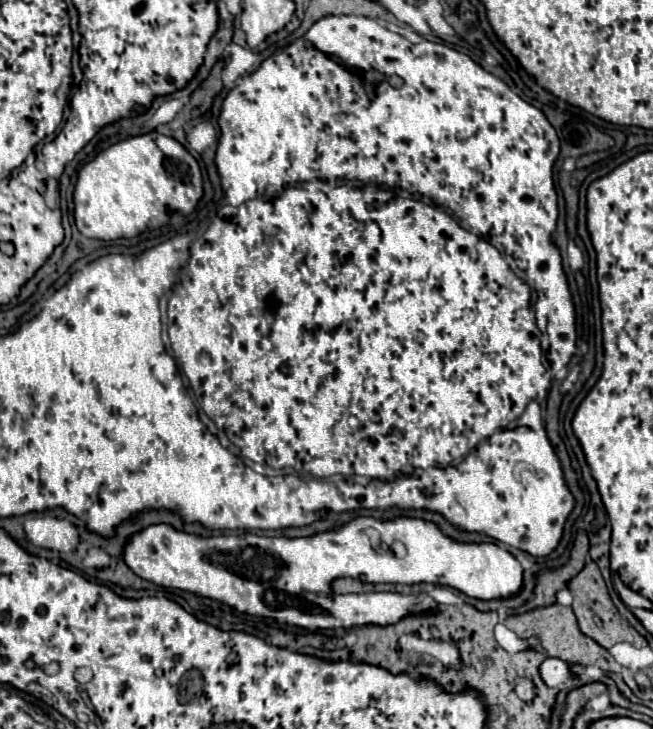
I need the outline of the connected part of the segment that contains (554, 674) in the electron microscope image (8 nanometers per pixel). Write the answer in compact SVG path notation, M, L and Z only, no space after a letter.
M544 659L540 663L538 671L542 675L542 681L548 687L558 687L558 685L566 683L568 679L572 679L572 673L568 669L568 663L566 661L560 661L560 659Z

